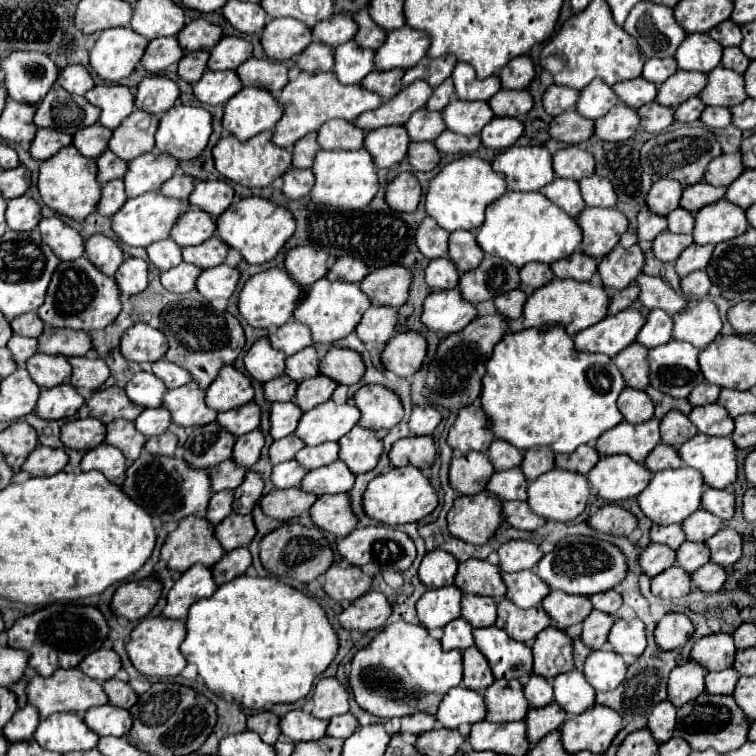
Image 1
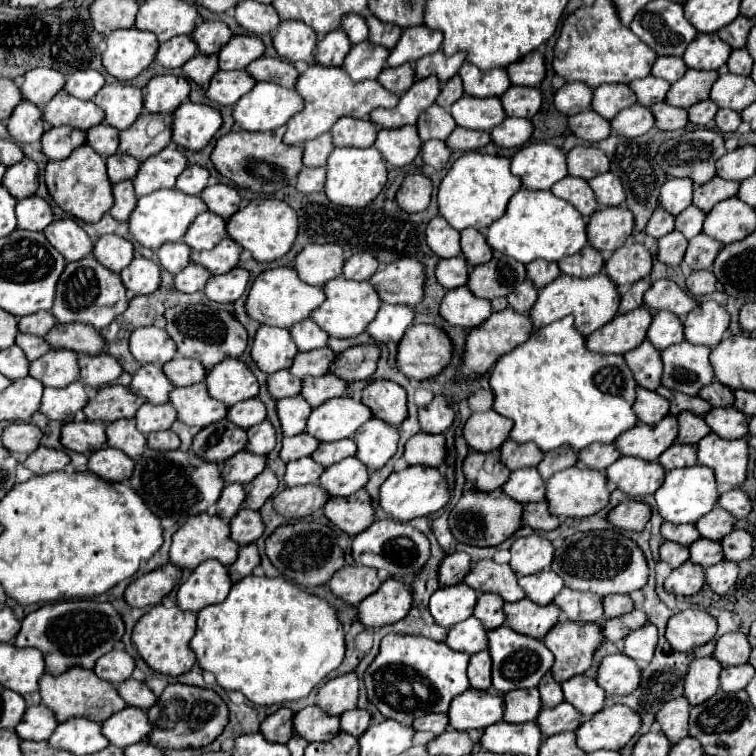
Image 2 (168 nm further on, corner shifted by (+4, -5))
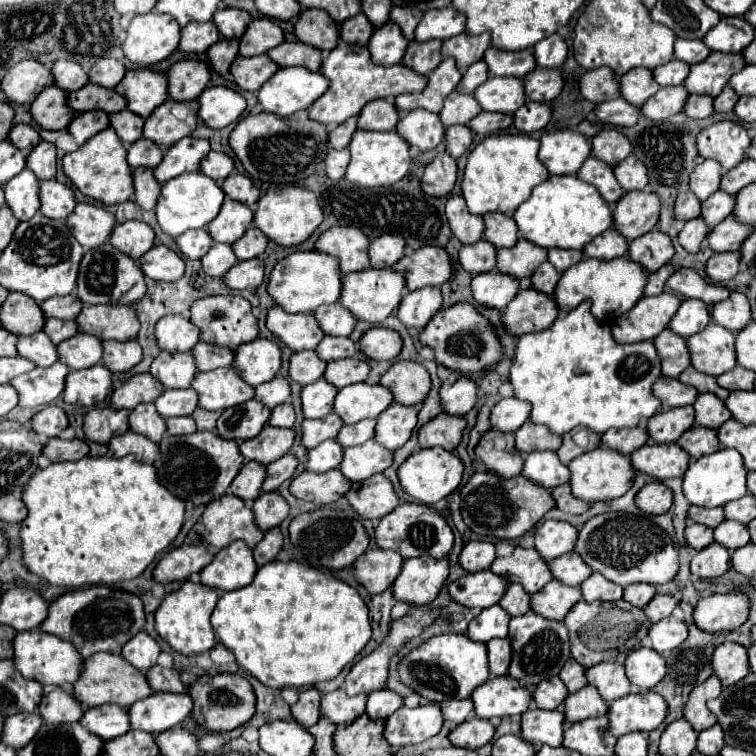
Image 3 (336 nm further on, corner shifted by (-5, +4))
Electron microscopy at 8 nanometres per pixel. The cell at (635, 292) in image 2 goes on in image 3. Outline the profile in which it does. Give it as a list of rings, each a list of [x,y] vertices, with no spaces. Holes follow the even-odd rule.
[[[667,264],[667,266],[663,266],[661,270],[649,274],[649,282],[647,282],[647,286],[645,286],[645,296],[657,296],[657,294],[661,294],[661,292],[665,290],[667,278],[669,278],[673,272],[675,272],[675,266],[673,266],[673,264]]]

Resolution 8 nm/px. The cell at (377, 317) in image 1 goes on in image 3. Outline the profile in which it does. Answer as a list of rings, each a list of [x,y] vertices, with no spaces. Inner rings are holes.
[[[421,288],[421,290],[407,292],[395,314],[409,328],[425,328],[425,324],[439,310],[441,310],[441,290]]]

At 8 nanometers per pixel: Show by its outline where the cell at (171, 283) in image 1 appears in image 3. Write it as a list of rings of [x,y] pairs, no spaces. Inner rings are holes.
[[[213,244],[211,250],[201,258],[203,272],[209,276],[223,276],[229,268],[237,264],[235,252],[227,244]]]

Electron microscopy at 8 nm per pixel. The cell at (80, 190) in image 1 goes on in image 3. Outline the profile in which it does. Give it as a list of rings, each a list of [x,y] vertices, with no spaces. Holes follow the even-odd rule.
[[[107,128],[87,140],[79,150],[63,156],[63,170],[73,184],[89,198],[103,202],[105,206],[121,204],[133,198],[133,170],[125,160],[127,148],[115,130]]]

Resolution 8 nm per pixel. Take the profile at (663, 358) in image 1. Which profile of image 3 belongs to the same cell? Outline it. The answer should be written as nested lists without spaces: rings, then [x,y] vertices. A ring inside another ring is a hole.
[[[711,322],[705,330],[687,338],[691,366],[709,376],[721,376],[737,366],[735,332]]]

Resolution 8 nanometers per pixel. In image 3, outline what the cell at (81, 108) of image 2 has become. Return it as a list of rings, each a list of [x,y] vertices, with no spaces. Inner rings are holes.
[[[87,84],[69,94],[69,106],[77,112],[105,110],[105,112],[113,114],[113,112],[127,108],[127,100],[121,94],[117,94],[113,88]]]

